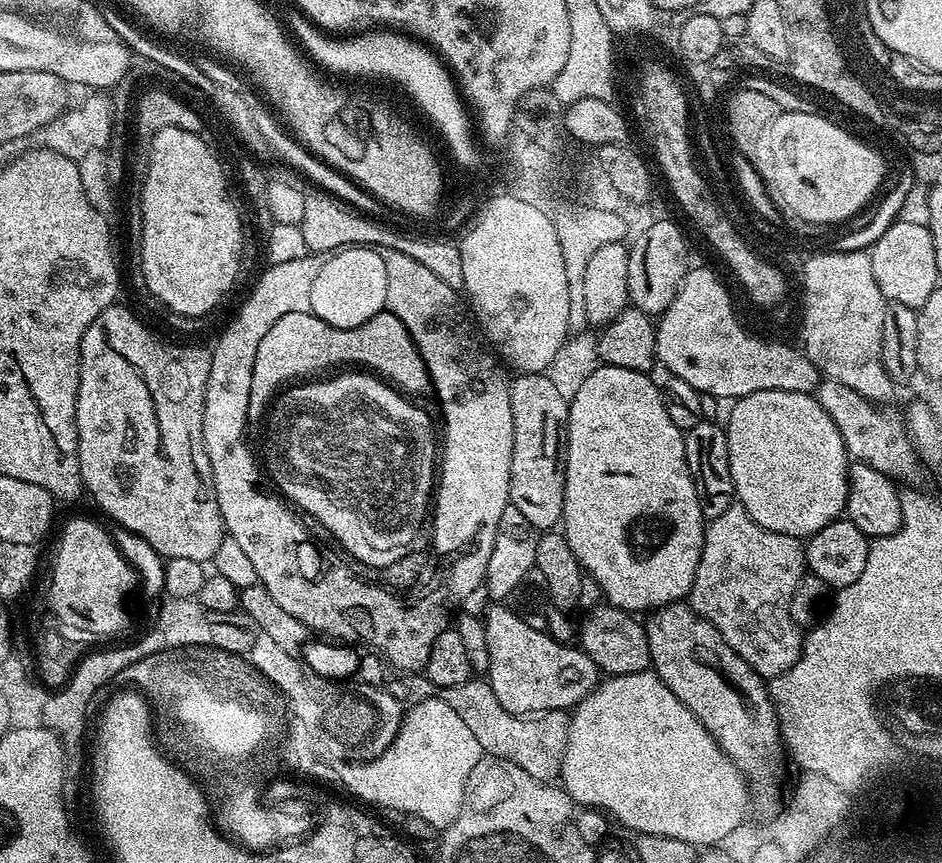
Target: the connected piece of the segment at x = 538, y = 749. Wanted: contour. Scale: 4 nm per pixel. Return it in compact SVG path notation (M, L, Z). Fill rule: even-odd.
M479 679L462 682L462 686L450 686L439 689L438 699L446 702L458 718L478 738L481 753L497 756L499 760L514 762L518 770L530 774L530 778L541 782L552 782L559 777L562 762L568 745L567 711L541 712L530 716L515 716L510 710L502 710L498 698L491 694L480 696Z

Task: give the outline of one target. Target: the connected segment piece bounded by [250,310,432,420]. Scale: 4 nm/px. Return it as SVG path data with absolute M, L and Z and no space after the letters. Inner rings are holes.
M298 310L296 316L288 316L284 312L284 320L280 320L276 328L265 329L264 336L257 341L257 356L254 357L251 371L250 406L254 406L251 419L257 420L266 398L280 380L322 364L336 368L342 363L354 362L356 366L362 363L409 395L431 391L431 380L420 351L405 324L396 315L383 310L352 329L337 329L325 320L320 324L321 320L308 311Z

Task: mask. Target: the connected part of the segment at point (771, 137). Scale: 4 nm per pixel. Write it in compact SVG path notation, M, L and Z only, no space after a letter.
M781 112L774 118L765 133L758 138L752 151L752 157L764 173L765 181L774 194L790 210L805 215L813 220L828 220L832 226L840 220L848 220L855 212L860 212L868 203L873 203L872 195L881 191L880 183L884 180L884 160L868 144L863 144L861 137L852 138L837 134L833 123L814 119L814 114Z

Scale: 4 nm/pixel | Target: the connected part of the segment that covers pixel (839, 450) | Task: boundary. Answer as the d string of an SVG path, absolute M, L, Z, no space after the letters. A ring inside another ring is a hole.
M762 390L739 397L731 405L726 431L730 474L736 491L735 499L758 526L778 534L807 538L822 526L841 519L848 507L848 469L850 457L844 449L838 426L822 410L815 395L786 390Z

